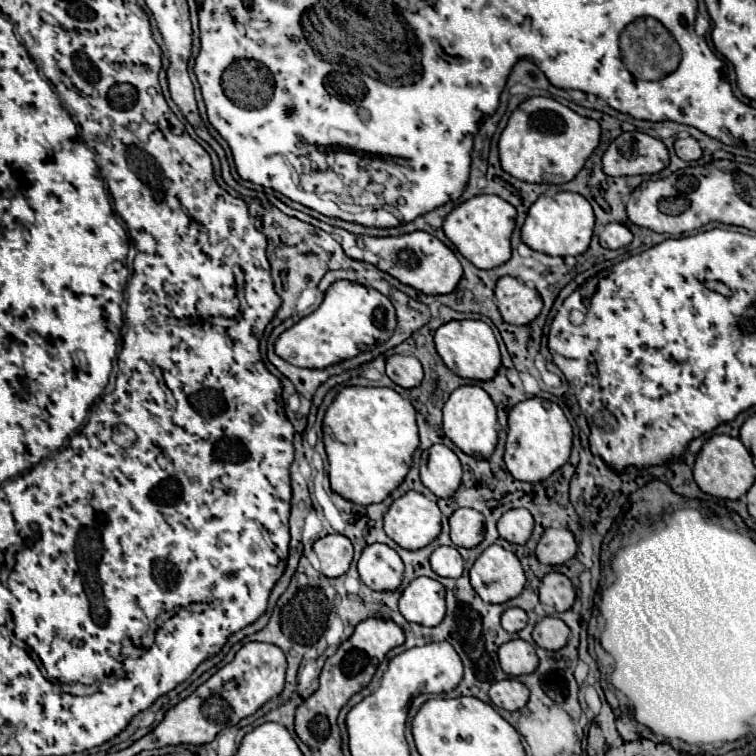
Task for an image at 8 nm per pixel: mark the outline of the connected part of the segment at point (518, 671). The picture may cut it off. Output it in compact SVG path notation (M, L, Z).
M512 639L498 649L500 667L506 675L526 675L538 667L536 651L522 639Z

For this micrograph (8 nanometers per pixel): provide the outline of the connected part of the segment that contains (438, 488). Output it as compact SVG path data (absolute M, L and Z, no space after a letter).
M432 445L422 453L420 479L434 495L452 497L462 479L462 463L450 447Z

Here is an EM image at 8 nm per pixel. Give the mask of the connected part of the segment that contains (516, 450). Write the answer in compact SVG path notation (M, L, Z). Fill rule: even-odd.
M530 397L510 409L504 463L514 479L536 483L550 477L558 467L562 467L568 461L570 449L572 427L564 411L556 403L550 403L540 397Z

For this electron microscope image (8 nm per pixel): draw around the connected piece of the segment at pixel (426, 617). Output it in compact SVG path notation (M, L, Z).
M416 577L402 591L400 613L410 623L420 623L426 627L438 625L446 613L444 585L430 577Z

